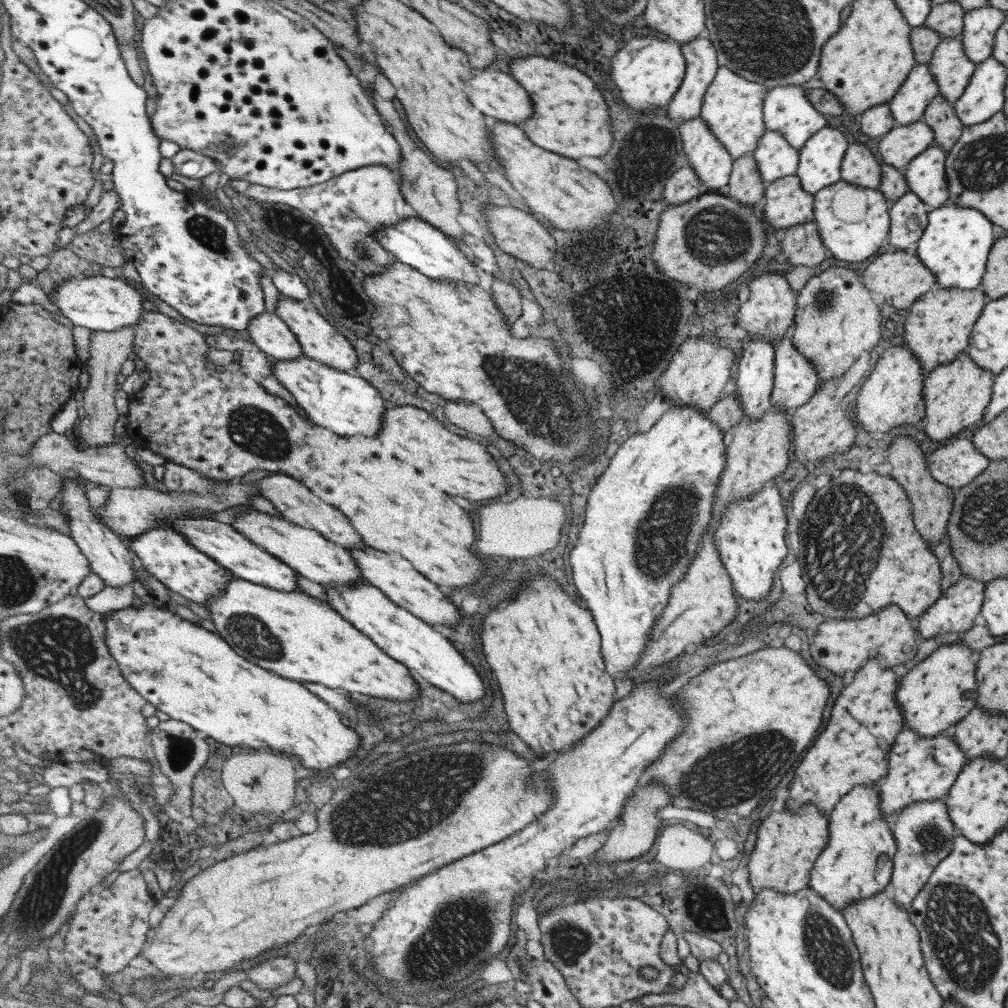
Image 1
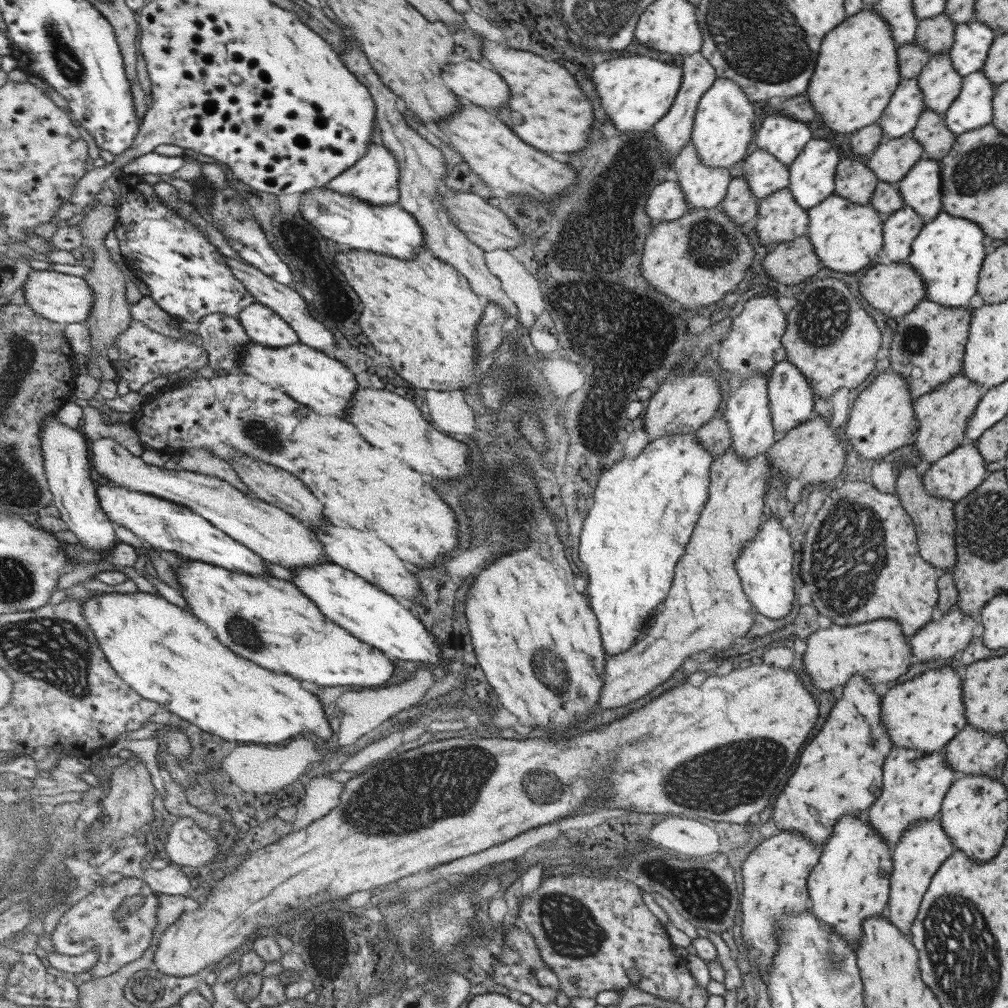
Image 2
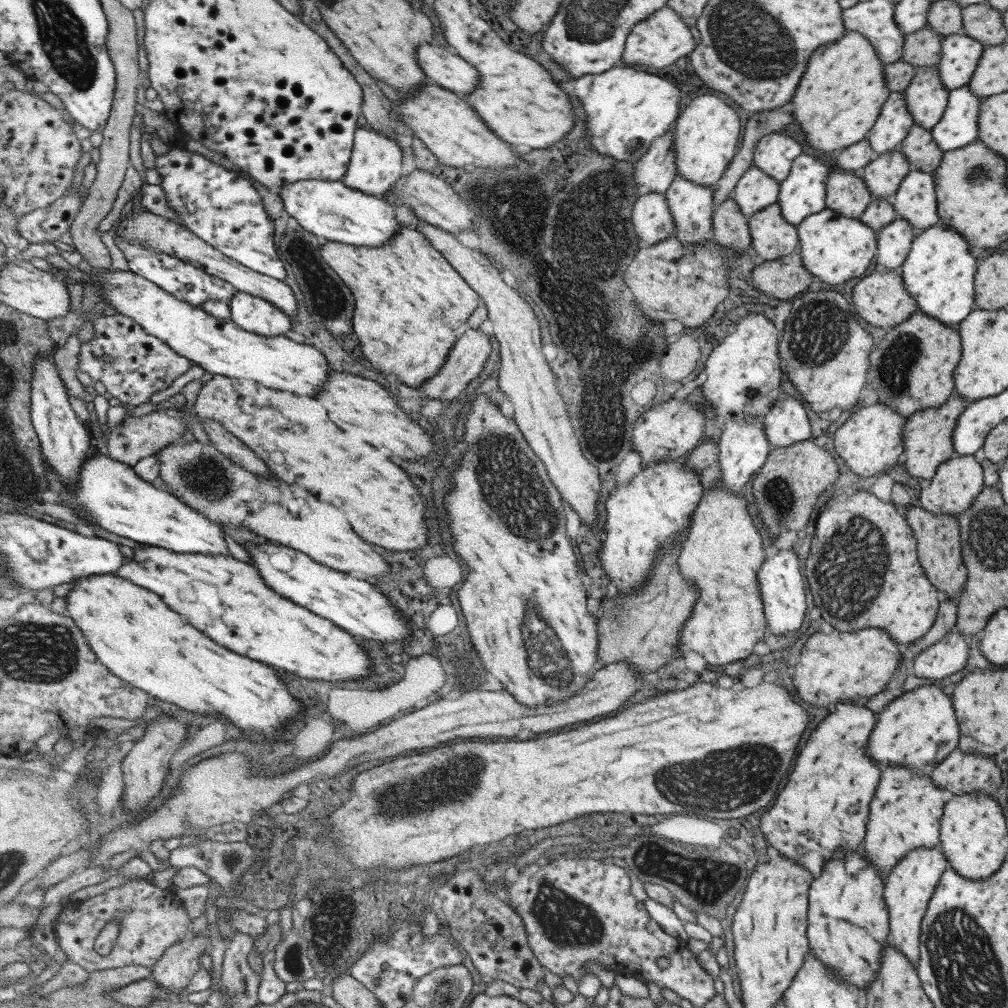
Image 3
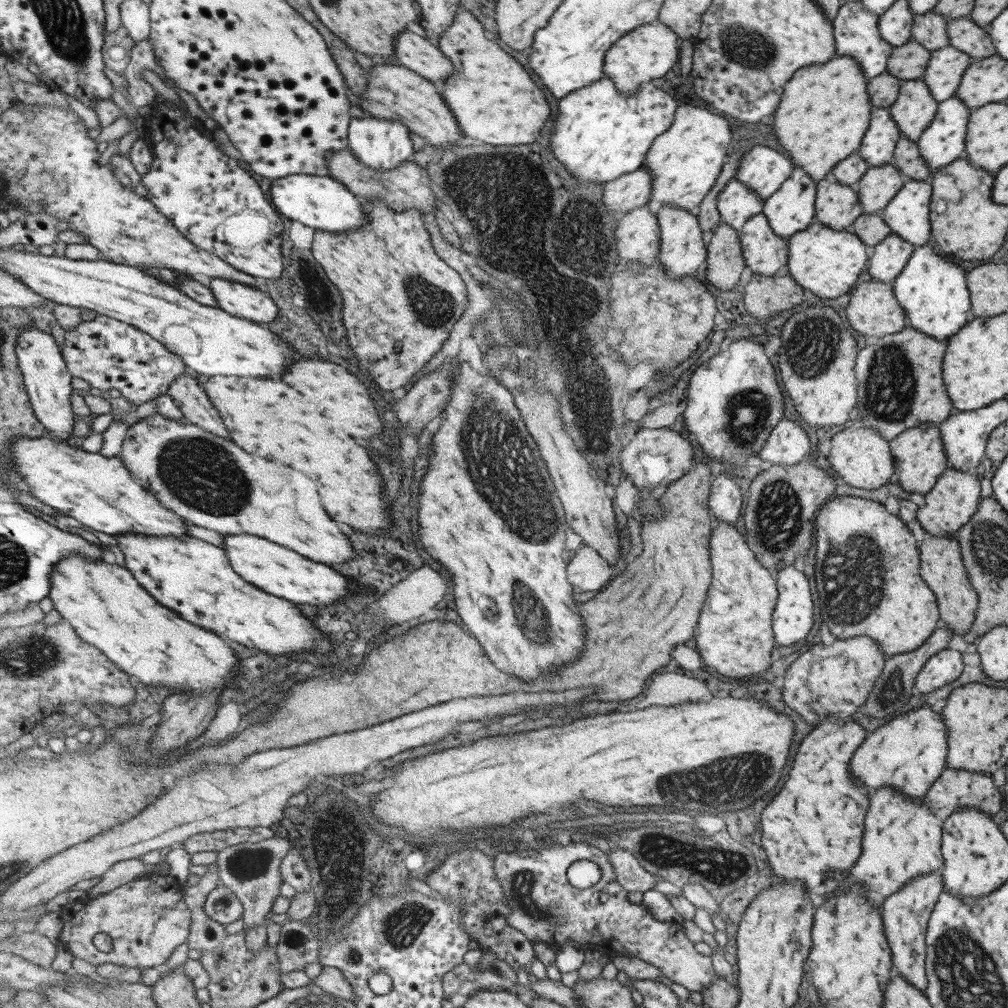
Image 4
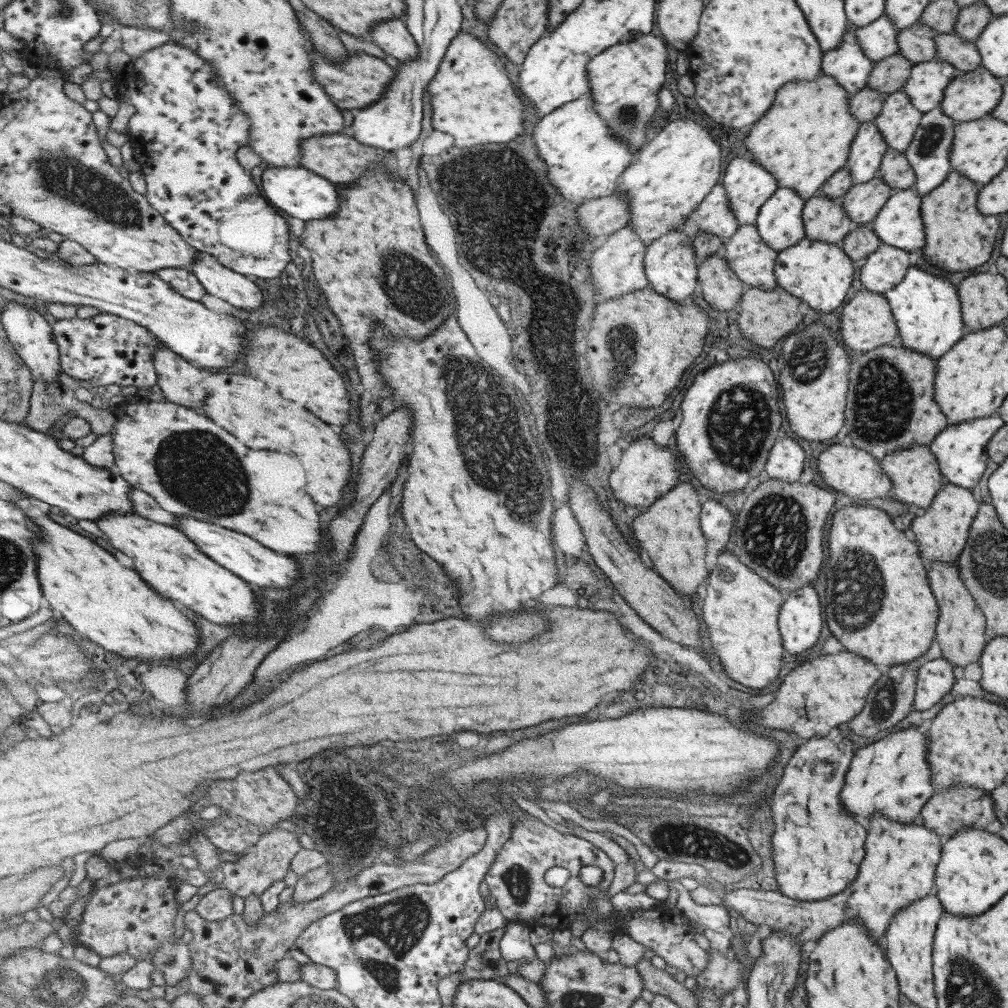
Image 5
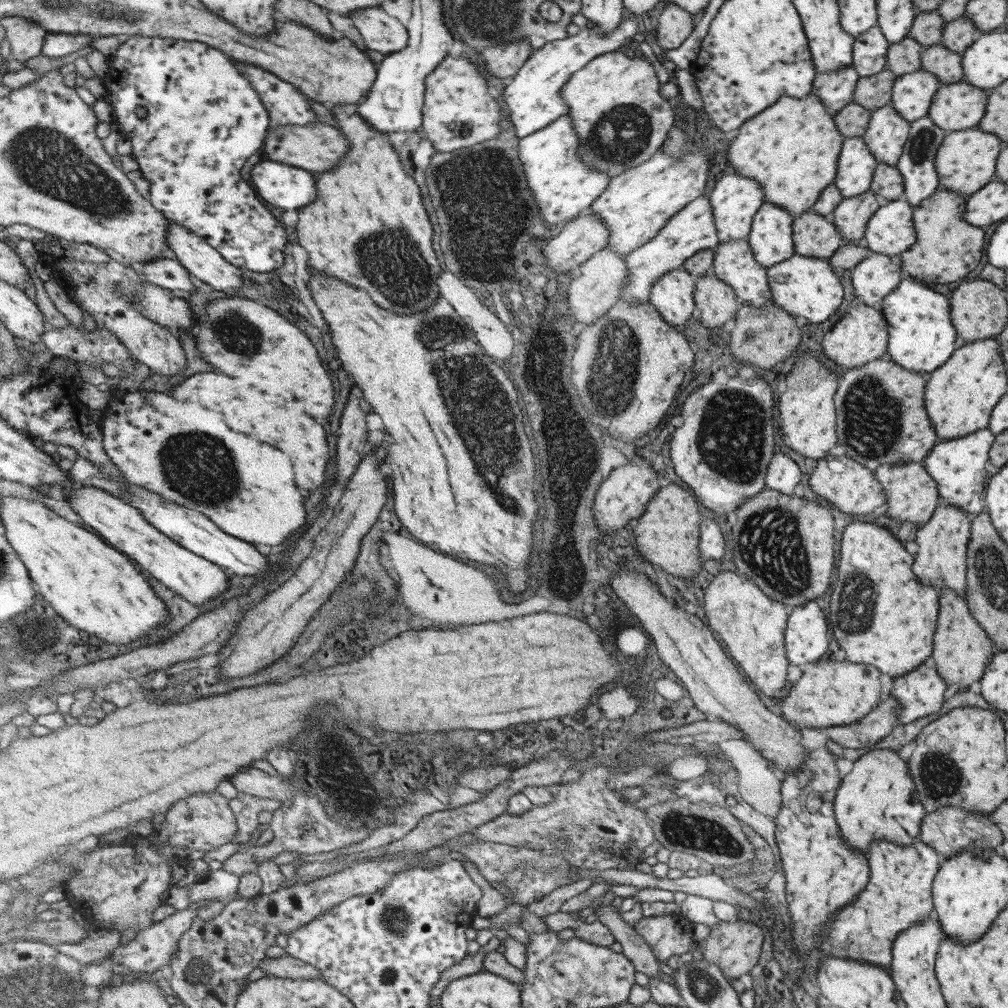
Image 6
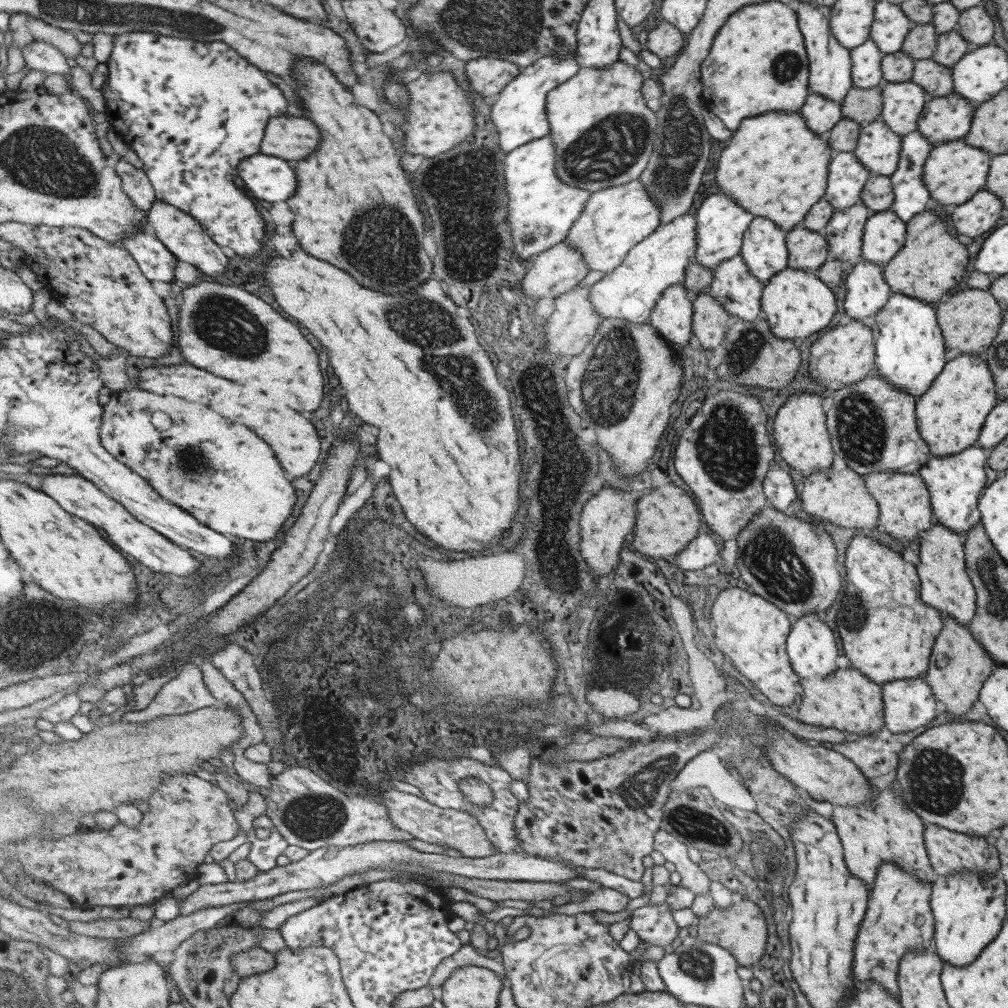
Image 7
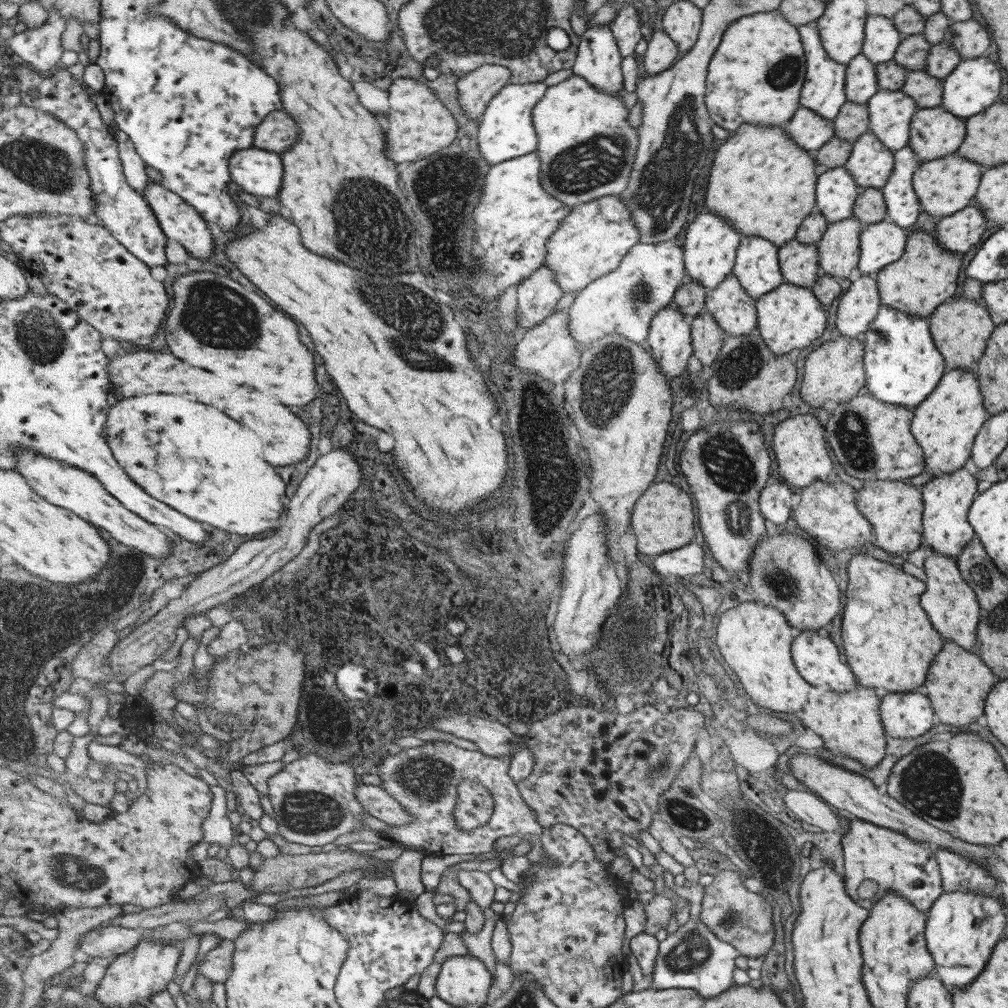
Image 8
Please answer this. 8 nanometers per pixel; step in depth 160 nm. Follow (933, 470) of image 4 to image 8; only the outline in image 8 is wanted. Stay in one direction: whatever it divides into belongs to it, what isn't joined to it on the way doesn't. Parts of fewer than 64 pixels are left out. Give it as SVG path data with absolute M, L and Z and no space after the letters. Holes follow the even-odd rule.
M867 480L856 491L855 507L871 525L873 545L887 554L904 556L921 546L923 506L920 490L897 480Z

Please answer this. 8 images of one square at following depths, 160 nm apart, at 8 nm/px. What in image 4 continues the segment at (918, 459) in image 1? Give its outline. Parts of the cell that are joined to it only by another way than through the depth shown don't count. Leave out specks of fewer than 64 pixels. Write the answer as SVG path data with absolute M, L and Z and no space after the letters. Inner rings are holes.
M922 530L922 542L919 551L919 577L934 594L938 615L950 633L963 636L974 622L974 612L978 607L978 598L969 586L960 548L956 538L931 537Z

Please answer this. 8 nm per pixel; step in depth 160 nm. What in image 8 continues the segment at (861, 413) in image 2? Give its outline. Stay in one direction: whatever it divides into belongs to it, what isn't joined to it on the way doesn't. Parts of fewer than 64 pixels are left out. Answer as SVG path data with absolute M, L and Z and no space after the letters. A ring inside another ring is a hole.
M831 480L826 482L815 481L801 489L799 494L800 500L798 501L797 508L793 510L791 515L790 524L800 528L805 536L815 546L821 545L827 548L829 552L839 552L845 548L857 548L863 546L867 540L873 540L871 533L871 525L867 523L867 519L859 513L855 507L856 491L849 485L840 480Z

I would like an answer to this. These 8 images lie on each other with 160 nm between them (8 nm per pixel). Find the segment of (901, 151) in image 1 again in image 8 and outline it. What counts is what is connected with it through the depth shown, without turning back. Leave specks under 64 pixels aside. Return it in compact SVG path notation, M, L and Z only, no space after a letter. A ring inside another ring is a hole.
M852 215L828 224L815 244L819 271L838 280L849 276L858 261L861 230L862 225Z

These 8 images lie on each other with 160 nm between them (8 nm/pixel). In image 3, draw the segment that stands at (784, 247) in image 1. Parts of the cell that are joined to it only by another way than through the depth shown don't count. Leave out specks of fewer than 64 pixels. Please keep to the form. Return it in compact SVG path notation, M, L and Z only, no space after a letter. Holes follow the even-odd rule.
M799 247L777 260L757 261L750 275L751 286L777 300L792 300L811 284L811 275L802 267Z

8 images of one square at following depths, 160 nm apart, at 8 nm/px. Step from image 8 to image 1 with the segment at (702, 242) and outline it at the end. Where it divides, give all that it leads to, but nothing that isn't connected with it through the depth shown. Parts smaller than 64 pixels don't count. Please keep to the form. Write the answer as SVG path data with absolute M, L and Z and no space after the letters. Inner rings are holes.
M815 78L814 81L809 80L804 84L783 84L783 86L773 87L766 94L765 106L763 107L766 129L780 132L787 144L795 150L799 150L812 134L826 126L823 114L816 112L805 97L805 90L817 85L816 83Z

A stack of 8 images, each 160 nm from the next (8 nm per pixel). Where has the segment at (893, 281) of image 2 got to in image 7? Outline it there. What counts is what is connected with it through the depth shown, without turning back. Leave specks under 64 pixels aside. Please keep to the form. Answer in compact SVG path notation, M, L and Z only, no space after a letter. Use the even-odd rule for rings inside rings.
M851 318L845 325L835 325L829 331L809 341L807 372L817 385L837 390L846 384L859 382L874 368L874 346L871 329L864 320Z

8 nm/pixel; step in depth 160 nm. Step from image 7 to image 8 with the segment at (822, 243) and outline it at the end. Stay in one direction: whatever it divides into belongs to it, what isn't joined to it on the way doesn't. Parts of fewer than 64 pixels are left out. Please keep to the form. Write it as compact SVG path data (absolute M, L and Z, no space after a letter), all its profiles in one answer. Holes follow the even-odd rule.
M794 238L777 249L783 282L810 288L819 274L815 244L801 244Z

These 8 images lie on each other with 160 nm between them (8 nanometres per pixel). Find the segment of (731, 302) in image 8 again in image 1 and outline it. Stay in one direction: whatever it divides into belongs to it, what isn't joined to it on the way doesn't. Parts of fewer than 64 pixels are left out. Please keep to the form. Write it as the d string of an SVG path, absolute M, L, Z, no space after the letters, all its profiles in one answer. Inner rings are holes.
M794 174L766 184L762 201L762 218L774 229L812 221L813 195L801 188Z

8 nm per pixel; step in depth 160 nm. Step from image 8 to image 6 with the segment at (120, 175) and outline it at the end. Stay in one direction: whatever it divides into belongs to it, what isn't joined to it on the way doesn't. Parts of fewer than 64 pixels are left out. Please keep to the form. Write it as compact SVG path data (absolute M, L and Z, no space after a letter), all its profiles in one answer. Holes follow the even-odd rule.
M166 257L150 260L148 263L142 264L142 272L146 280L168 290L186 290L190 294L196 289L191 282L190 272L179 260Z

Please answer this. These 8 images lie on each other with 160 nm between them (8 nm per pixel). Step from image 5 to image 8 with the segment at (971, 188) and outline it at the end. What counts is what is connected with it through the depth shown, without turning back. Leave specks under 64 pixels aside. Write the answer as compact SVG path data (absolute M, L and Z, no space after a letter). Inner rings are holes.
M923 231L907 234L903 254L895 262L873 274L879 303L883 307L927 319L939 304L955 295L961 255L941 248L936 242L935 237Z

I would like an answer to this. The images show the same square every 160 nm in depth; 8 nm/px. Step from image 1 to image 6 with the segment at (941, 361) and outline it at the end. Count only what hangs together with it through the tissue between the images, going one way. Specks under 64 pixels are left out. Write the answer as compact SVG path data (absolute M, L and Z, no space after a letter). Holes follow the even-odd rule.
M886 356L844 371L832 398L836 414L836 445L843 448L844 455L871 471L885 464L922 462L937 442L935 431L923 407L926 377L927 374L923 372L911 372L897 366Z

